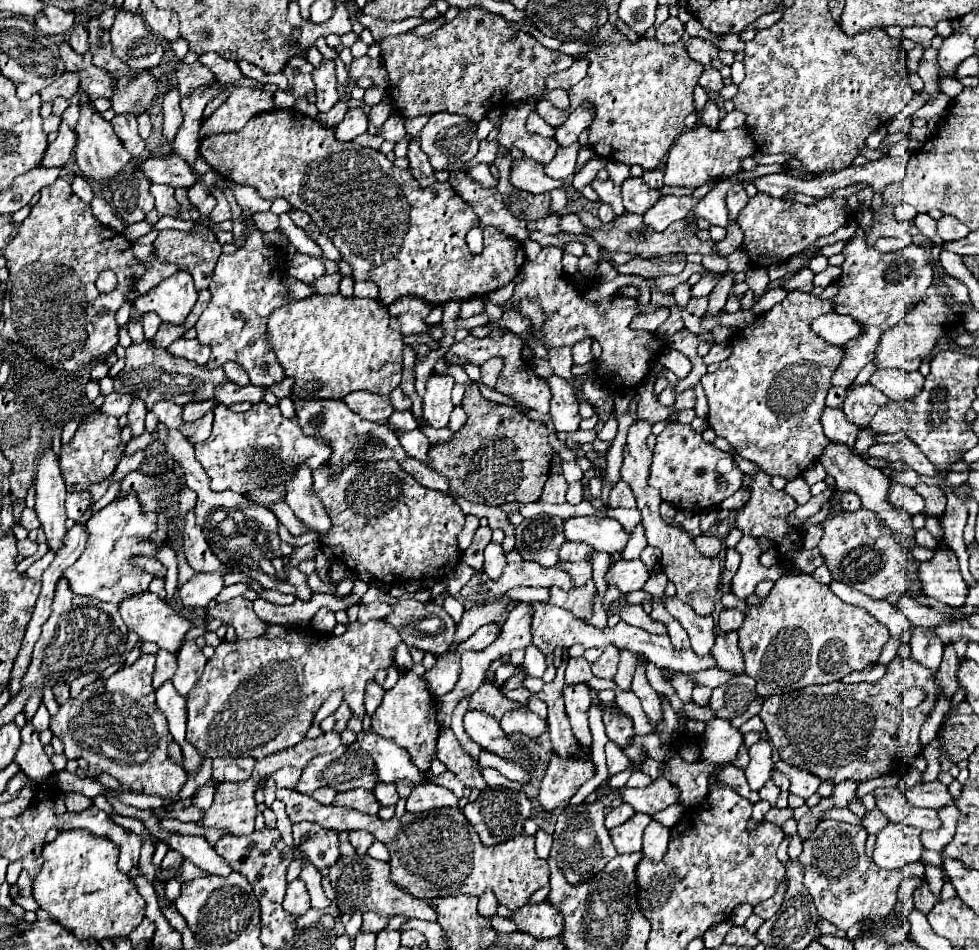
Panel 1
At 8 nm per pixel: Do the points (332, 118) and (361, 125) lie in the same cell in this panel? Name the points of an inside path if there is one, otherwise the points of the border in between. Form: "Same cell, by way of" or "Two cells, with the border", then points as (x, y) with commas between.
Two cells, with the border (334, 129), (343, 121), (343, 118), (345, 117), (347, 110), (350, 108)

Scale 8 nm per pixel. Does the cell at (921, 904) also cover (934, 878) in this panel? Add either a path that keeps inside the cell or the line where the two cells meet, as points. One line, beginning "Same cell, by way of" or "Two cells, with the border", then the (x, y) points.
Two cells, with the border (927, 883), (929, 885), (929, 888), (931, 889), (931, 892), (933, 893), (933, 896), (938, 901)

